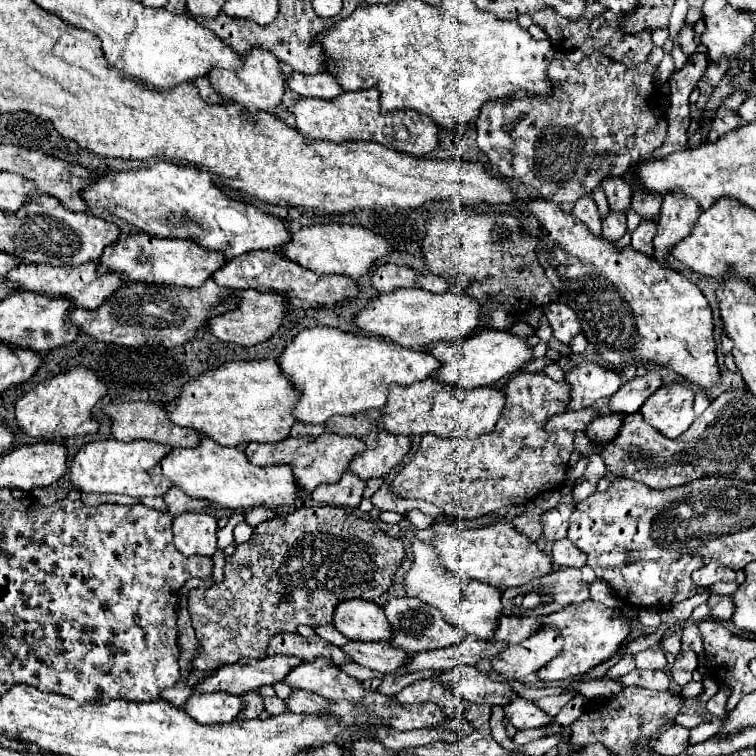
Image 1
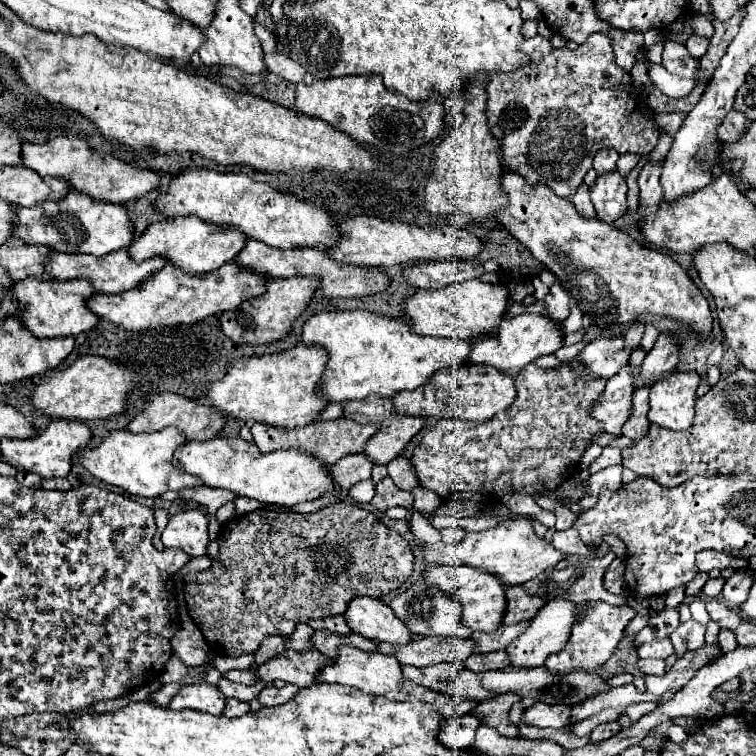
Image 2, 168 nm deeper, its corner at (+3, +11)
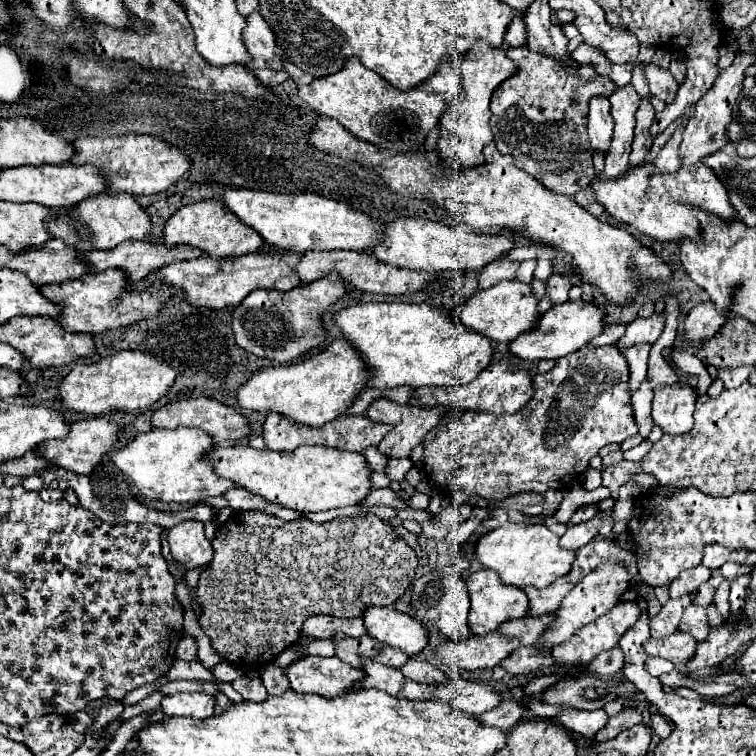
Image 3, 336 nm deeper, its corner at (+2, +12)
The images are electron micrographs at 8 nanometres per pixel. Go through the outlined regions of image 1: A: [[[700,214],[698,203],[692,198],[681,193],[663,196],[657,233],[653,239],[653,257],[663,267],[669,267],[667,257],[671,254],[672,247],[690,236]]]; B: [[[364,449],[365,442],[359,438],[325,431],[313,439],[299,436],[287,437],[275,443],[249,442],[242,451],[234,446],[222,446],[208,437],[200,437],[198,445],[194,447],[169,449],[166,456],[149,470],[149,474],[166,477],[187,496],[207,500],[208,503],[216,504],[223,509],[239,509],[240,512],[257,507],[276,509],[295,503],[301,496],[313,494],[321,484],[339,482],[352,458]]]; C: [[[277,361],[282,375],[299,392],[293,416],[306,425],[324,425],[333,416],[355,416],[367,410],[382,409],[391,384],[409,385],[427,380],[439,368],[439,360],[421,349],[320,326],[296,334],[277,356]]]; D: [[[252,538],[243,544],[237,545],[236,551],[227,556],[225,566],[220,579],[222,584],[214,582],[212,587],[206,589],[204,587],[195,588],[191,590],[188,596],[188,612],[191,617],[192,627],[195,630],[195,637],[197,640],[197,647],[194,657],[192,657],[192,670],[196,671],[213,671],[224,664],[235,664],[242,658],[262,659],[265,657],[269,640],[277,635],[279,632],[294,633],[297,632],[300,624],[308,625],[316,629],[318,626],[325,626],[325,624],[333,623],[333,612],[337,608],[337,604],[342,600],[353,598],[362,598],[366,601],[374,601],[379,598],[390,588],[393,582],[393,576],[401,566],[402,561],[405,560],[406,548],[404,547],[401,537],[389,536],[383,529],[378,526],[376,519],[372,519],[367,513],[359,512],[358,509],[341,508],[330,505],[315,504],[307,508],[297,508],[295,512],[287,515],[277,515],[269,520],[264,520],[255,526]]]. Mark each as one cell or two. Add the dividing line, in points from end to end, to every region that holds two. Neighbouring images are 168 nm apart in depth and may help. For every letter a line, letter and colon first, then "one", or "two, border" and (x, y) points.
A: one
B: two, border (243, 450), (244, 455), (256, 465), (288, 464), (301, 495)
C: one
D: one

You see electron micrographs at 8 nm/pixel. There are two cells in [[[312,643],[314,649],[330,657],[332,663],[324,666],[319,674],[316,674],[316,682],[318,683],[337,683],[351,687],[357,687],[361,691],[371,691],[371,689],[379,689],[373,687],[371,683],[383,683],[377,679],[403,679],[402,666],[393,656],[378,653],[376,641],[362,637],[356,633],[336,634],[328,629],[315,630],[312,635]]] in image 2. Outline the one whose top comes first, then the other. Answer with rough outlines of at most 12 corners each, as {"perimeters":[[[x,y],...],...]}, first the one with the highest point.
{"perimeters":[[[315,630],[314,649],[333,661],[341,645],[378,652],[376,641],[353,632]],[[341,645],[316,682],[379,689],[385,677],[404,678],[395,657]]]}

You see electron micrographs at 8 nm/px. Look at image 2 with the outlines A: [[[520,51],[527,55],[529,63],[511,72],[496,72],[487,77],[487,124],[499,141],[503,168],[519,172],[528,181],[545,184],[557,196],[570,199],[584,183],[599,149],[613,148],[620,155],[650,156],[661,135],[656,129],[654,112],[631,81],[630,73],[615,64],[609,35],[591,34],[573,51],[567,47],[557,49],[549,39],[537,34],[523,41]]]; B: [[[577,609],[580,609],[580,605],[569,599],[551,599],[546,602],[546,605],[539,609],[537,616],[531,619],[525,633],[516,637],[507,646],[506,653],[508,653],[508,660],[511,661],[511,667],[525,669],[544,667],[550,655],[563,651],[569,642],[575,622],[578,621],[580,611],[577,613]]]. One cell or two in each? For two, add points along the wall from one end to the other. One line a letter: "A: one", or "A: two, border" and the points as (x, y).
A: one
B: one

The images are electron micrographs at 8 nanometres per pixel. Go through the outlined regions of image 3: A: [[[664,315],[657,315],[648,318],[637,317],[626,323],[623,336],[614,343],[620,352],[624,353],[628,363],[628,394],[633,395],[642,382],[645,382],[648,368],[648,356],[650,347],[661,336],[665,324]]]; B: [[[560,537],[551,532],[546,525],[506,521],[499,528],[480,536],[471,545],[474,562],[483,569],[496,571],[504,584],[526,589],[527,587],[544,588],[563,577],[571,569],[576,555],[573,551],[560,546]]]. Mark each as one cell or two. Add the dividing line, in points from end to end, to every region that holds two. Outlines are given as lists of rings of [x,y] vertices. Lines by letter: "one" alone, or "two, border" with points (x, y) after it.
A: two, border (650, 345), (642, 343), (622, 351)
B: one

